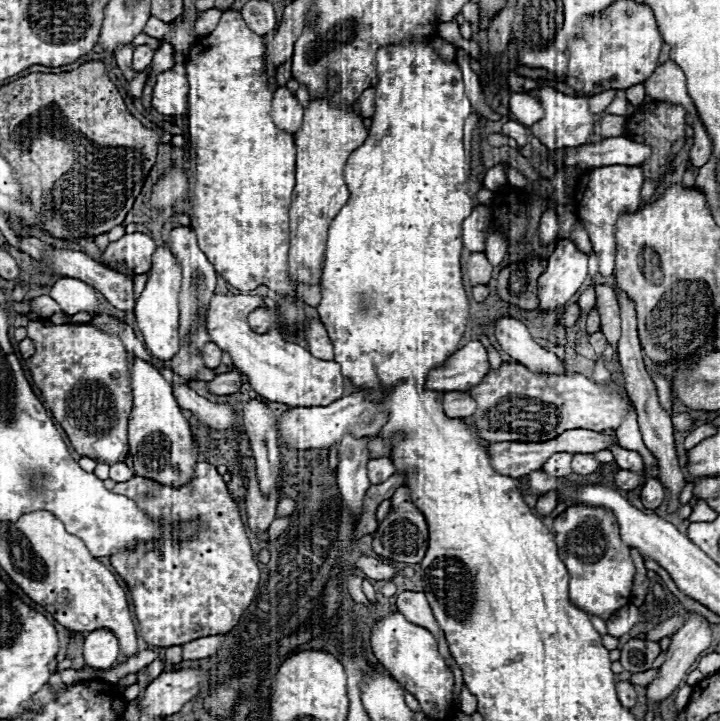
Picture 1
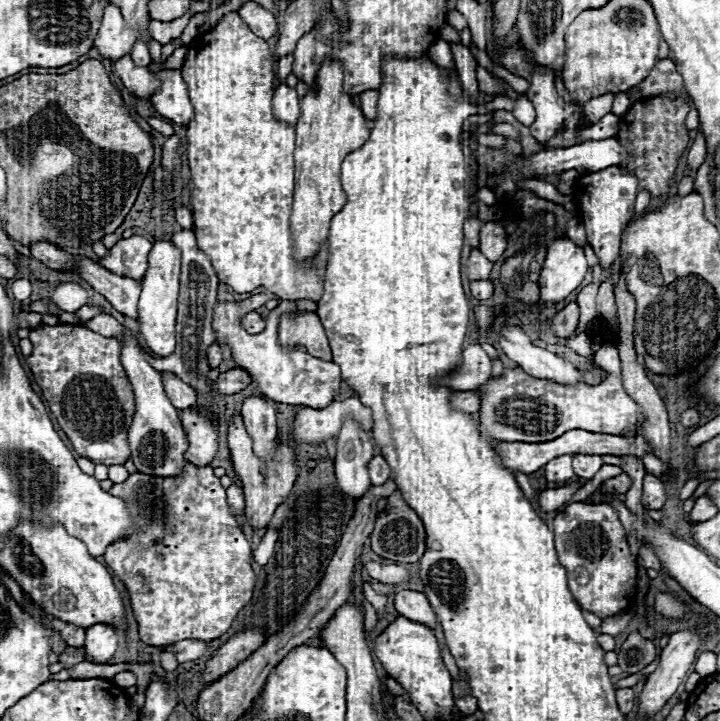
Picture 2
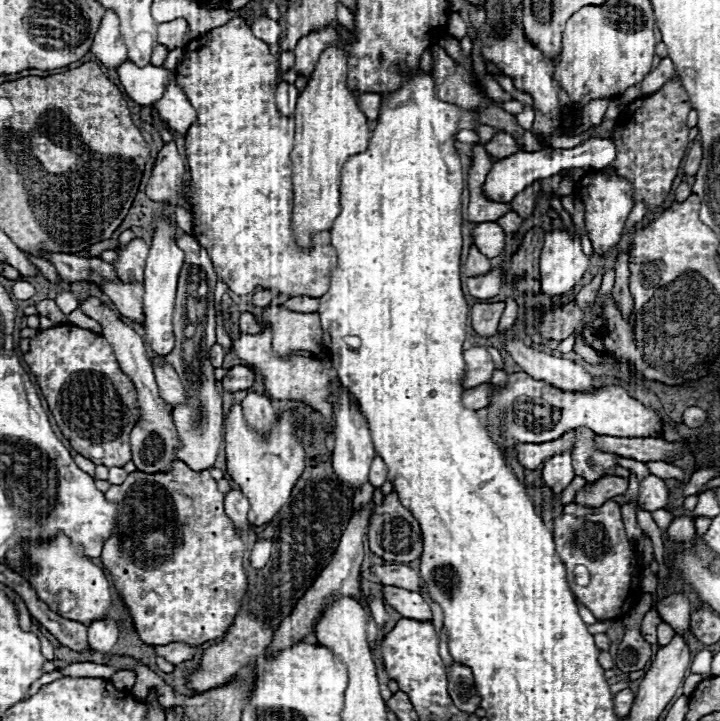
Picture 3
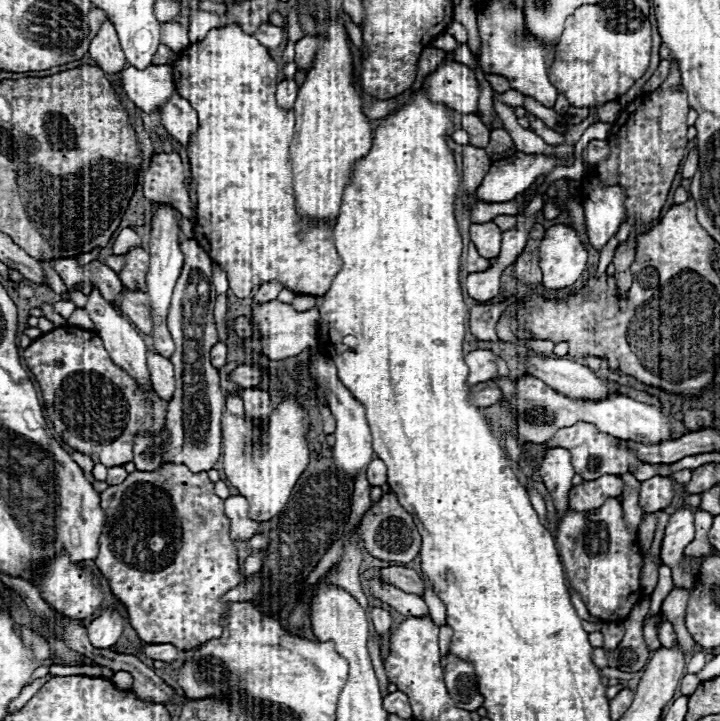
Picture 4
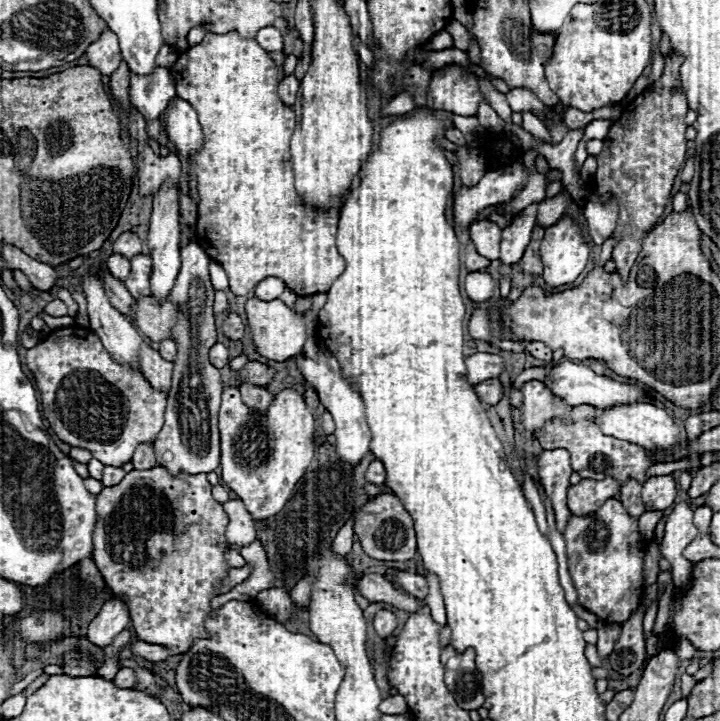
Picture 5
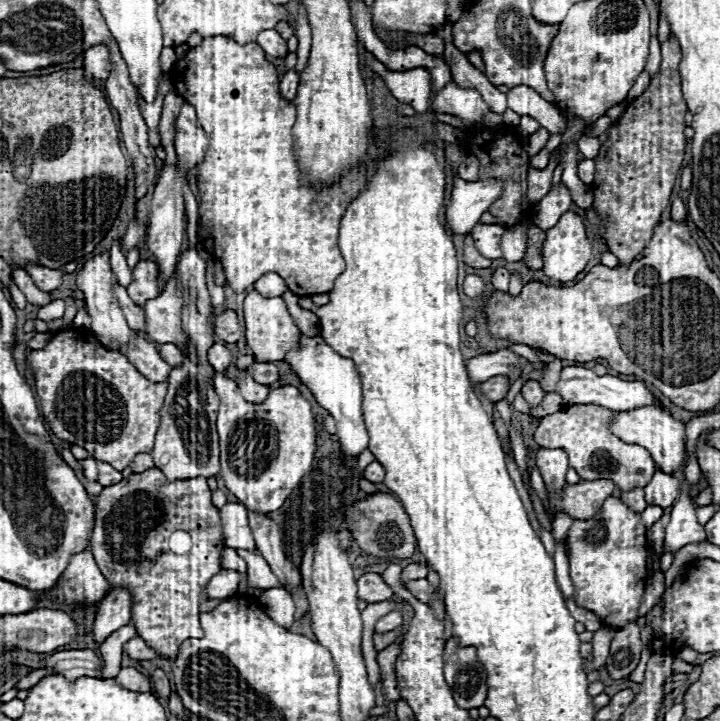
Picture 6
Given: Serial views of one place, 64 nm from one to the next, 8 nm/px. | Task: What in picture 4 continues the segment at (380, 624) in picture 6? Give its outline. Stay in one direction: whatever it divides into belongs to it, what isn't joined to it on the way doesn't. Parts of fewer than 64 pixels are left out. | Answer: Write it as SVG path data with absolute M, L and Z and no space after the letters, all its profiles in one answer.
M370 608L370 616L372 616L372 622L374 622L374 628L378 634L386 634L390 630L390 624L392 624L392 618L390 614L384 610L384 608Z

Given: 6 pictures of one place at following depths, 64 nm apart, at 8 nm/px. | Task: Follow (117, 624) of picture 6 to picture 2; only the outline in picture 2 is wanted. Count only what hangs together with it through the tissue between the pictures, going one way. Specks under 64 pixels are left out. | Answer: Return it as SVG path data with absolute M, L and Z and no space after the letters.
M92 626L86 630L86 656L94 664L108 664L118 646L118 636L112 626Z

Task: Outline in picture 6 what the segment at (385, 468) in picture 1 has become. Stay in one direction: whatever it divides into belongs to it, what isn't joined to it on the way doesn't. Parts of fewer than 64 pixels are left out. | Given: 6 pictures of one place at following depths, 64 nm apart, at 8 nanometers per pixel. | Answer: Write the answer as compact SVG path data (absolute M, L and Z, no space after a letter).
M374 460L372 464L368 464L366 470L364 470L364 478L370 480L370 482L374 482L374 484L380 484L384 480L384 468L380 466L380 462Z

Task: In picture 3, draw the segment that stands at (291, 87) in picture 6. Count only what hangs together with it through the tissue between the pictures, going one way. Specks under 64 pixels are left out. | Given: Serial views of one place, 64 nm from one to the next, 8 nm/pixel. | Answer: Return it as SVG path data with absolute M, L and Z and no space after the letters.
M280 82L278 84L278 90L276 90L276 106L278 106L278 112L282 116L294 116L294 110L296 110L296 98L298 98L298 90L294 84L288 84L288 82Z

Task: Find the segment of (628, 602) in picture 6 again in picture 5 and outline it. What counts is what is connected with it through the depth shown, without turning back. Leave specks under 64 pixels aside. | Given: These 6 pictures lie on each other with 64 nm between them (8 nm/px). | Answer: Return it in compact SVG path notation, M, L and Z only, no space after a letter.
M608 498L600 510L588 516L570 516L564 532L564 542L566 542L566 556L568 556L568 570L572 576L572 582L578 590L580 604L600 616L606 622L616 622L622 624L630 618L630 614L640 606L640 596L644 590L644 580L642 580L642 564L644 564L644 544L640 540L638 532L638 520L630 518L622 504L616 498Z

